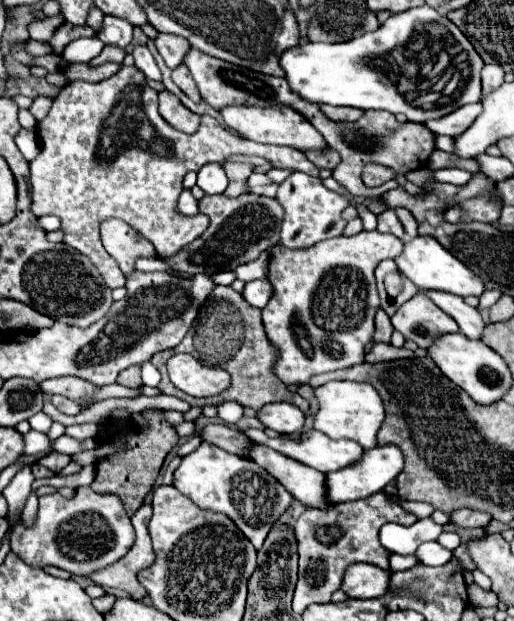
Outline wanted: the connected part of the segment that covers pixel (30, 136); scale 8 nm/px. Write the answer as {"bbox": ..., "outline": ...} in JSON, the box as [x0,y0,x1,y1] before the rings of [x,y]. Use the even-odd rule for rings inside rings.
{"bbox":[16,130,40,162],"outline":[[[22,130],[18,136],[16,136],[16,144],[20,148],[20,152],[24,154],[24,158],[28,162],[32,162],[36,158],[36,154],[40,152],[40,144],[38,144],[38,136],[34,132],[28,132],[28,130]]]}

